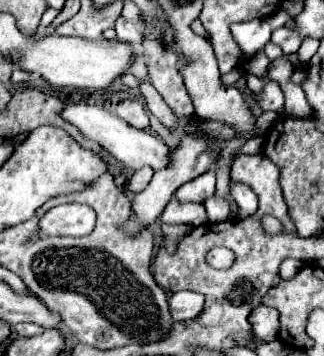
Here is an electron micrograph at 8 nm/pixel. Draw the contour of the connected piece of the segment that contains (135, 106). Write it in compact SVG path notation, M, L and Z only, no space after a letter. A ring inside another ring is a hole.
M124 99L122 103L118 103L116 113L136 129L146 129L148 127L148 113L146 113L140 99L132 99L132 101Z

